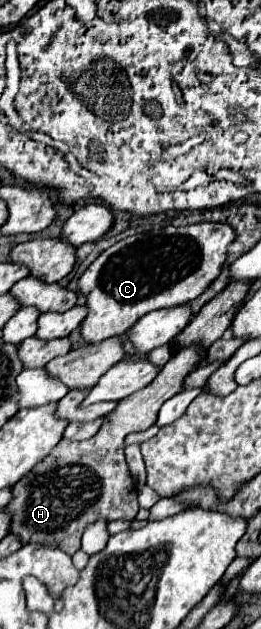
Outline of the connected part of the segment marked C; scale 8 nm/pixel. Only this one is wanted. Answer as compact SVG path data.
M192 224L192 226L164 226L156 228L152 234L136 234L128 236L108 250L104 250L80 276L78 280L78 292L86 296L86 308L88 314L80 326L82 338L88 344L102 342L110 336L124 334L138 318L152 310L160 308L174 308L180 304L186 304L200 296L206 286L220 274L220 268L226 260L226 248L234 240L234 230L228 224Z

